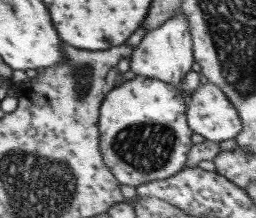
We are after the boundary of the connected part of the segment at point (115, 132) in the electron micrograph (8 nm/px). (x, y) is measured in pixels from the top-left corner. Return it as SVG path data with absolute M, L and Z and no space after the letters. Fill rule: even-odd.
M142 76L119 81L105 95L99 111L99 148L105 164L121 184L138 187L149 181L172 177L185 168L188 152L193 146L190 138L193 131L189 128L186 110L187 105L176 88Z

